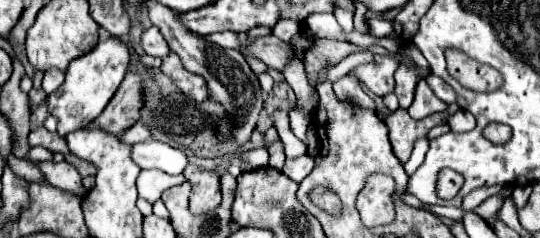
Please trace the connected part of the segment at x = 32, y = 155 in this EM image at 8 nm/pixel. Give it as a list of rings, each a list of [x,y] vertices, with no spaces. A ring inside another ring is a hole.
[[[37,146],[32,147],[29,152],[26,154],[25,159],[32,162],[37,161],[52,161],[53,160],[53,154],[46,150],[43,147]]]

